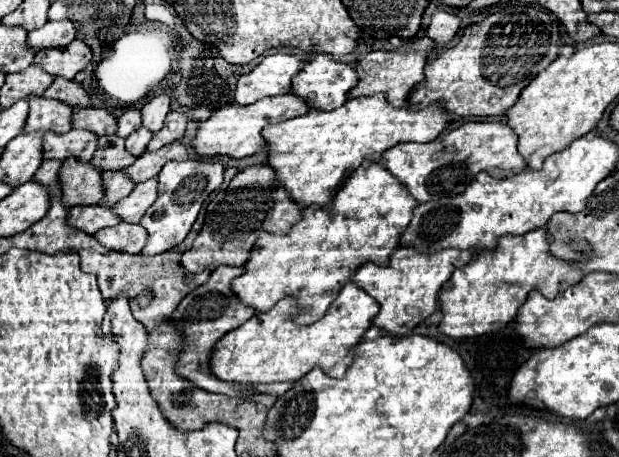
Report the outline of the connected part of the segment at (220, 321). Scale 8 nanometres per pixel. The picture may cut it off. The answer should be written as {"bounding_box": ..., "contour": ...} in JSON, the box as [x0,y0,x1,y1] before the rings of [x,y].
{"bounding_box":[173,265,293,397],"contour":[[[221,265],[217,267],[209,281],[201,287],[197,287],[195,291],[191,291],[181,303],[179,307],[173,311],[173,319],[179,321],[181,331],[185,333],[185,343],[183,343],[183,351],[181,357],[177,361],[175,371],[185,377],[191,379],[195,387],[205,389],[209,393],[221,393],[221,395],[229,395],[229,397],[245,397],[245,395],[255,395],[255,393],[269,393],[269,395],[283,395],[289,387],[293,387],[293,383],[273,383],[273,385],[243,385],[243,383],[223,383],[217,377],[213,377],[213,373],[209,371],[209,355],[213,345],[231,329],[243,325],[247,319],[251,319],[255,315],[255,311],[251,307],[245,307],[239,297],[231,291],[231,281],[235,277],[239,277],[243,273],[243,267],[227,267]]]}

